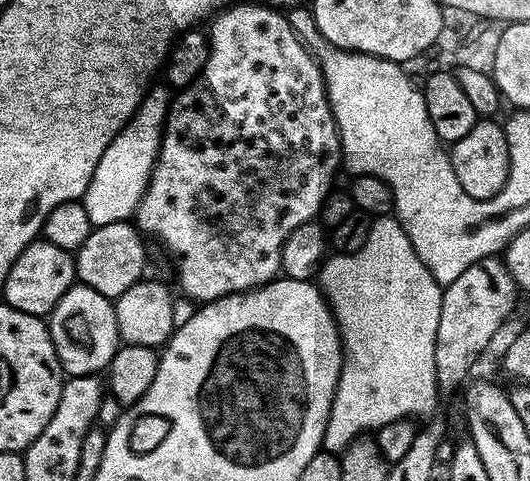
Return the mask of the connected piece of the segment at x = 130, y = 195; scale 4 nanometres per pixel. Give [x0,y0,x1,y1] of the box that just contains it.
[83,85,171,227]

